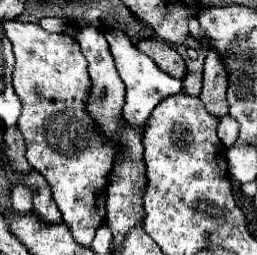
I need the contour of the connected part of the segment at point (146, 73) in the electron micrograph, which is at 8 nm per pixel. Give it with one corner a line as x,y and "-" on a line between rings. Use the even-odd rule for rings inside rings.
110,29
104,31
105,38
109,43
111,54
114,58
115,67
119,71
121,81
125,83
125,105
123,105
123,119
137,129
141,135
147,129
147,119
151,115
151,111
155,109
157,103
161,103
163,99
177,95
183,89
183,79
173,79
171,75
167,75
165,71
161,71
151,57
147,57
145,53
137,51
137,47
129,41
129,37
120,29

